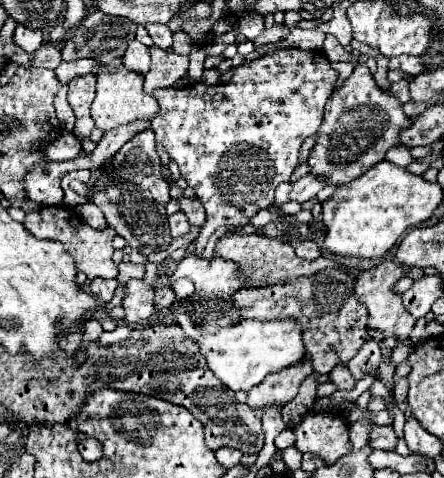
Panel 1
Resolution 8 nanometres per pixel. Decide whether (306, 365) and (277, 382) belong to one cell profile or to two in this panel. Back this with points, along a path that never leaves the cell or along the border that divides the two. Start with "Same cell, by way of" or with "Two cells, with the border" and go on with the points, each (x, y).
Same cell, by way of (292, 373)

